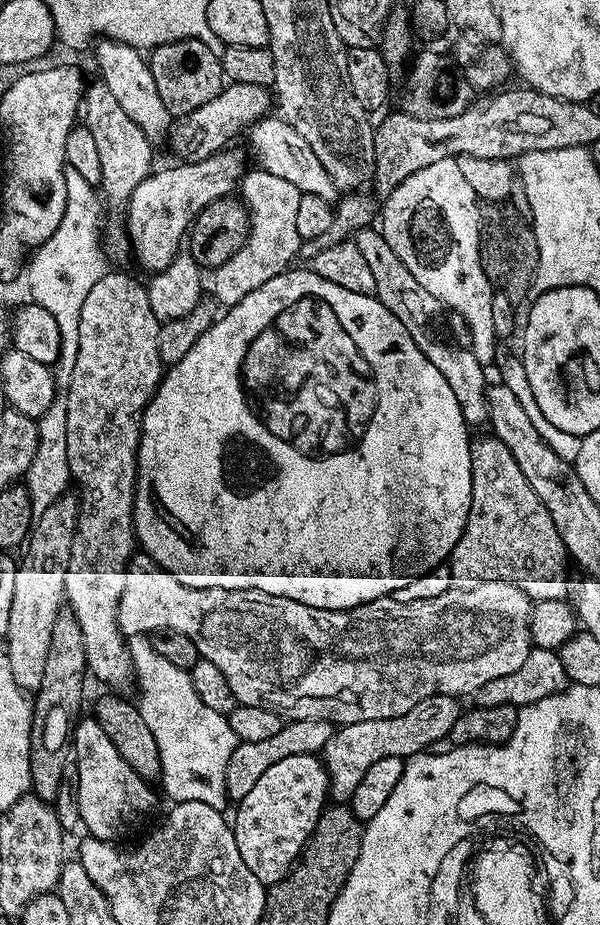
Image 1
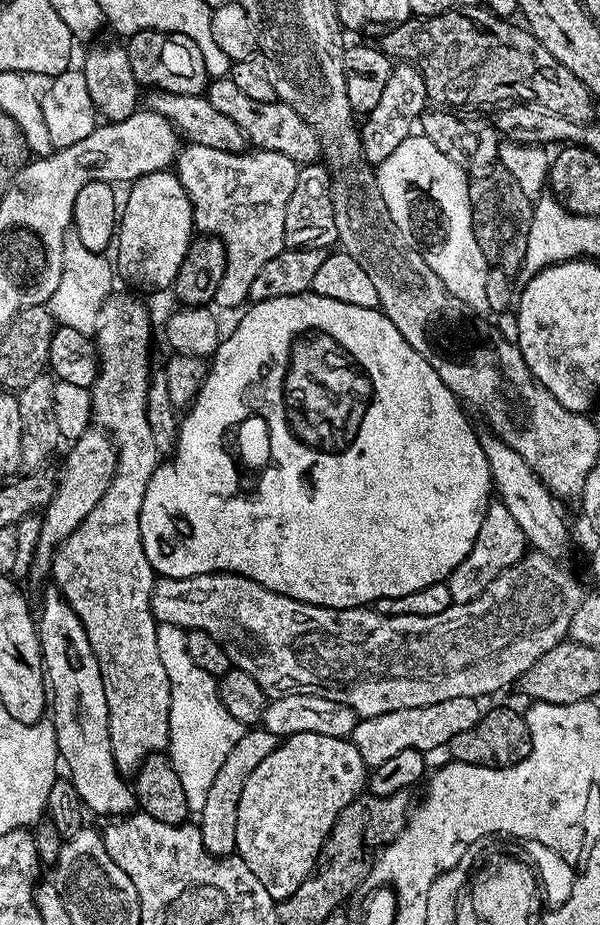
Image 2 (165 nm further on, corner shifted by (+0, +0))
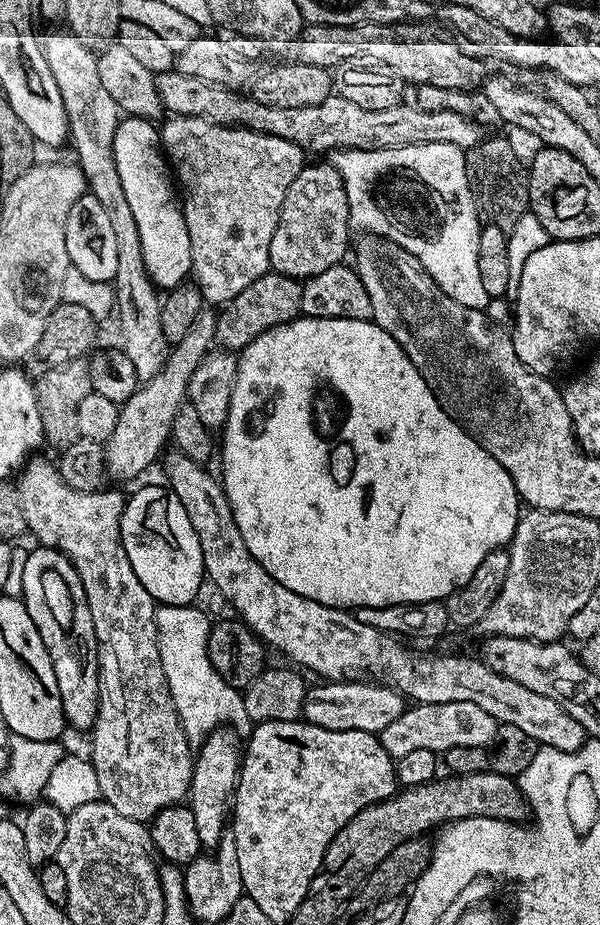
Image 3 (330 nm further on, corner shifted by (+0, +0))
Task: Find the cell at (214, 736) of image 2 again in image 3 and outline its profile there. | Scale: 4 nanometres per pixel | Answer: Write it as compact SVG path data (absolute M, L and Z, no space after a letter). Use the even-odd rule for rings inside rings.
M160 606L156 609L156 637L162 658L162 670L170 686L178 718L189 744L204 743L215 728L229 727L237 736L251 736L254 722L246 714L243 695L221 678L210 662L208 635L213 621L197 606Z

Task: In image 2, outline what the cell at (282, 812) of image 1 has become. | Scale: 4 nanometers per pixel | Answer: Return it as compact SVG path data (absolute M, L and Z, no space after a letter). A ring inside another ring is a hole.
M294 734L285 736L276 749L246 778L242 798L238 798L238 834L235 855L240 856L249 870L266 886L273 902L290 898L298 886L316 867L316 859L342 810L361 795L366 788L366 765L362 754L352 745L351 739L334 738L326 734Z

